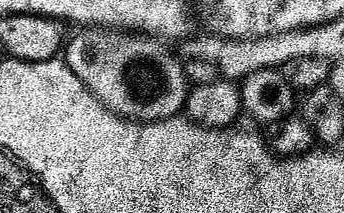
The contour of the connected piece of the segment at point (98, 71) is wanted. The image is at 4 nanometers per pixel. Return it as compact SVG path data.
M83 28L78 32L80 34L72 42L70 39L66 43L66 64L85 83L91 95L108 110L135 124L158 124L167 118L176 117L186 107L189 83L184 63L178 57L175 59L163 47L166 45L162 41L135 32L120 32L114 28Z

